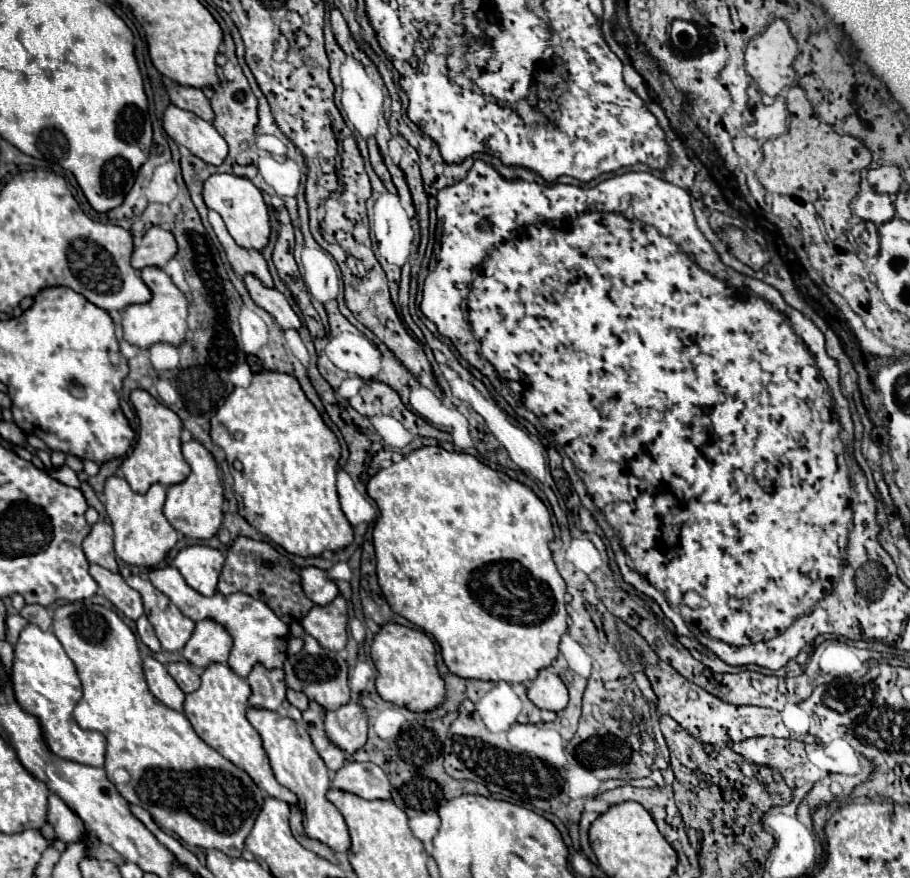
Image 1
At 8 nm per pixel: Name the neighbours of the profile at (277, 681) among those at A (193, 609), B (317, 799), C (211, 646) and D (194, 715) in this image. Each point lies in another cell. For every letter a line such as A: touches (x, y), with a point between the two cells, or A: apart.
A: touches (264, 667)
B: touches (263, 709)
C: apart
D: touches (251, 691)

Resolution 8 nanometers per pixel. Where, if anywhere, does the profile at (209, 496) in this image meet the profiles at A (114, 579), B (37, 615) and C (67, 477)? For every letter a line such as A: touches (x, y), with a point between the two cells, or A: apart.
A: apart
B: apart
C: apart

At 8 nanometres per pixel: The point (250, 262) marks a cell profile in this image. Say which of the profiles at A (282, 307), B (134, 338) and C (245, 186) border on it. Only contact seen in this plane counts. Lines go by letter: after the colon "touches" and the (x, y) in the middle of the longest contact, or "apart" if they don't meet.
A: touches (259, 279)
B: apart
C: touches (230, 234)

